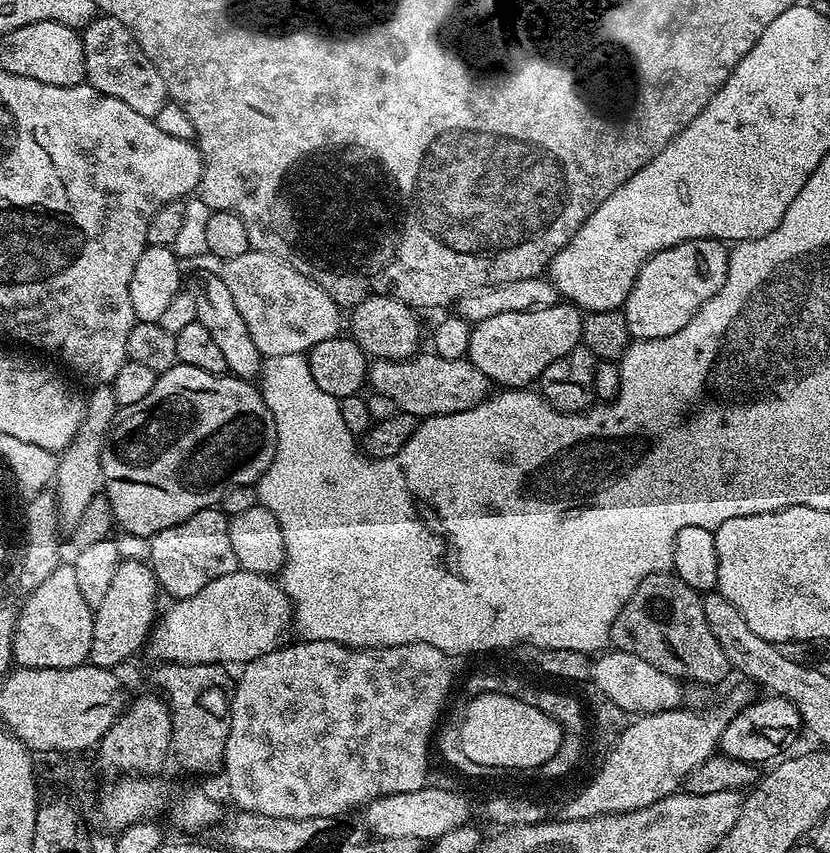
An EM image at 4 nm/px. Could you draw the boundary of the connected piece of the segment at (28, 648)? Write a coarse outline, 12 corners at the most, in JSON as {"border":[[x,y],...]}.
{"border":[[61,562],[16,612],[12,658],[88,660],[94,610]]}

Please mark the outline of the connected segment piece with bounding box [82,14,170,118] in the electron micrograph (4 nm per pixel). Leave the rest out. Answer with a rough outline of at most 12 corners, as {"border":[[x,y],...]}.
{"border":[[113,16],[82,30],[86,80],[143,116],[169,103],[162,74]]}

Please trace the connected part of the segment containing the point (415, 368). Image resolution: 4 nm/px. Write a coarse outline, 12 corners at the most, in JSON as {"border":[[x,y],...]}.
{"border":[[467,358],[372,360],[366,384],[417,418],[490,395]]}

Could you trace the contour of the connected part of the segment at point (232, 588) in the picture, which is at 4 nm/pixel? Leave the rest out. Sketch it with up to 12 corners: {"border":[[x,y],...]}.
{"border":[[237,570],[169,603],[156,662],[243,666],[285,643],[292,602]]}

